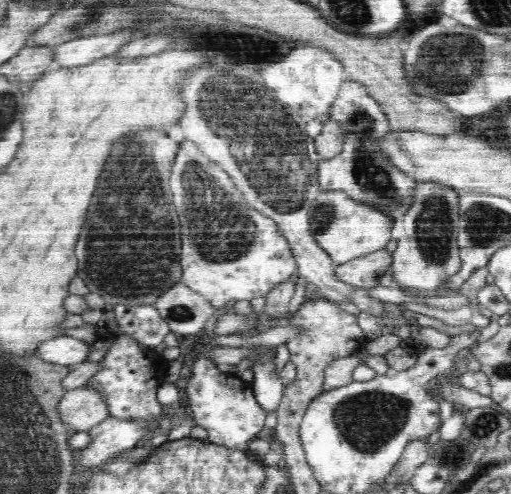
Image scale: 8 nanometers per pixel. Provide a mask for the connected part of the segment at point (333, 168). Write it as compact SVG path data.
M346 81L328 113L329 120L343 128L344 142L338 156L319 164L316 178L320 190L325 193L341 192L351 201L382 211L392 221L402 218L413 205L418 185L414 179L407 179L407 174L397 171L376 147L380 137L389 129L389 121L379 104L368 95L361 83Z

